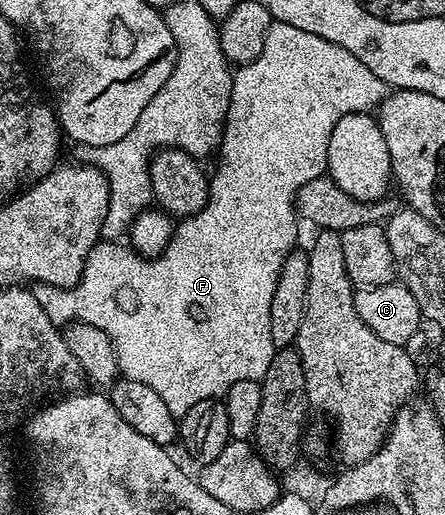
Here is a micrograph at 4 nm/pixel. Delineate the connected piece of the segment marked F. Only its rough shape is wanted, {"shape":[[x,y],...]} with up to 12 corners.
{"shape":[[271,23],[233,73],[208,202],[153,258],[99,242],[74,288],[176,418],[276,351],[296,193],[388,86]]}

